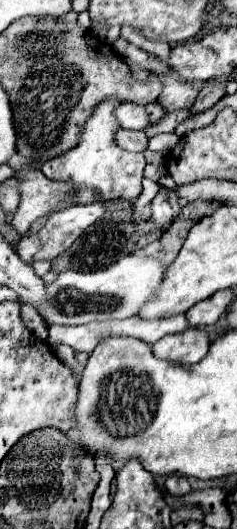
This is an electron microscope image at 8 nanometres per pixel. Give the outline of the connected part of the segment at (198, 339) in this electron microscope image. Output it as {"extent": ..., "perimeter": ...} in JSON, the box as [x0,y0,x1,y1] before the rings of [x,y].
{"extent":[153,329,209,365],"perimeter":[[[191,329],[177,335],[165,335],[153,345],[153,355],[179,365],[191,365],[203,359],[209,349],[209,337],[205,329]]]}

